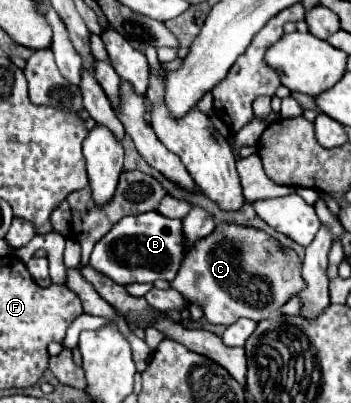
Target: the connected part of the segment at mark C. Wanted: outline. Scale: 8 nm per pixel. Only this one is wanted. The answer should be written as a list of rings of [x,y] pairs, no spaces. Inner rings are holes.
[[[220,224],[208,238],[198,240],[196,248],[184,254],[172,288],[190,302],[204,308],[204,316],[212,324],[230,326],[240,318],[254,322],[266,320],[304,288],[298,254],[284,250],[274,238],[256,228],[236,224]]]

